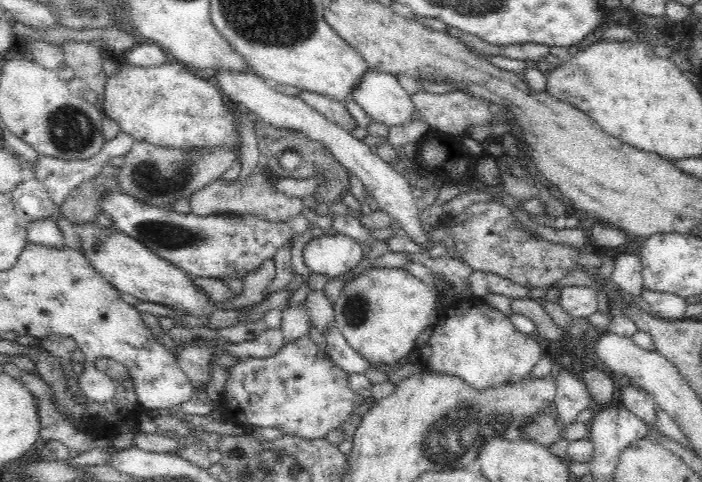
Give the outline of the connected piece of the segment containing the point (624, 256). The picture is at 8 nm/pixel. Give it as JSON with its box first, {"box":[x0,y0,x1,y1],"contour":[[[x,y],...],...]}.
{"box":[609,248,643,300],"contour":[[[621,248],[620,252],[614,256],[614,260],[614,271],[609,280],[624,292],[632,294],[636,300],[640,300],[643,281],[638,251]]]}

